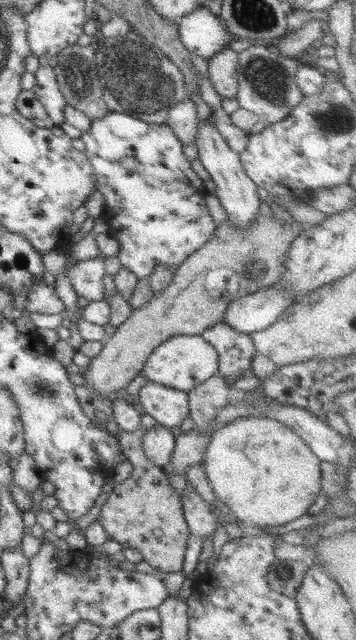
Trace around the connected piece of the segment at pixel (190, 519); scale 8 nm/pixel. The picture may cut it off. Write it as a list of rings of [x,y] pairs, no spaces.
[[[186,484],[184,496],[181,498],[183,508],[184,522],[188,525],[189,532],[192,535],[205,539],[214,533],[219,525],[214,519],[208,504],[197,494],[192,484]]]

